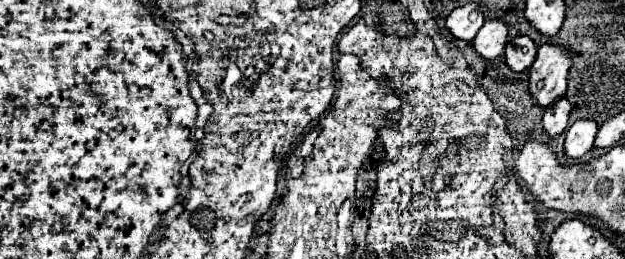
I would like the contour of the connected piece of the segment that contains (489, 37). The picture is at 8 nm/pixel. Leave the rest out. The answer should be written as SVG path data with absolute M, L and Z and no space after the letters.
M486 19L476 39L472 41L474 51L488 63L492 63L498 55L504 53L508 43L508 27L498 19Z

